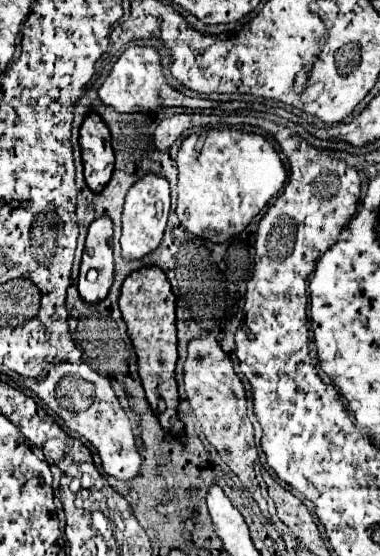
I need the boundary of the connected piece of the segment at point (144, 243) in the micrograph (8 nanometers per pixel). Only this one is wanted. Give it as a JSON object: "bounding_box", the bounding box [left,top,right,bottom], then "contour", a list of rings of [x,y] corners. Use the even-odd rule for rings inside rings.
{"bounding_box":[121,174,169,260],"contour":[[[145,174],[139,178],[125,196],[123,206],[123,232],[121,232],[121,250],[125,260],[137,260],[155,250],[163,238],[165,224],[169,214],[169,180],[161,174]]]}

